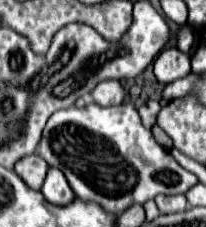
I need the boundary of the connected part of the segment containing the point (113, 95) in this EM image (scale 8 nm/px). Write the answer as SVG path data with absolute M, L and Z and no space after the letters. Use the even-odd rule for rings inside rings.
M104 80L92 90L92 100L100 106L118 106L125 98L124 86L120 80Z

